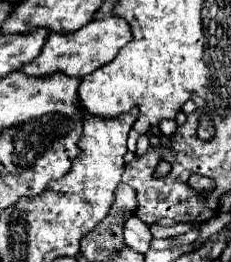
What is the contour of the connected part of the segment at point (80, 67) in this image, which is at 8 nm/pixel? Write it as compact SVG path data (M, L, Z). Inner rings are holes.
M106 17L100 21L90 21L74 33L66 33L66 35L50 33L50 39L44 41L40 57L36 57L32 63L26 63L24 67L20 67L20 73L26 73L30 77L48 77L52 73L64 73L68 77L82 79L84 75L88 75L88 73L96 71L98 67L106 65L108 61L112 61L116 57L116 53L130 41L132 41L132 33L124 19Z

